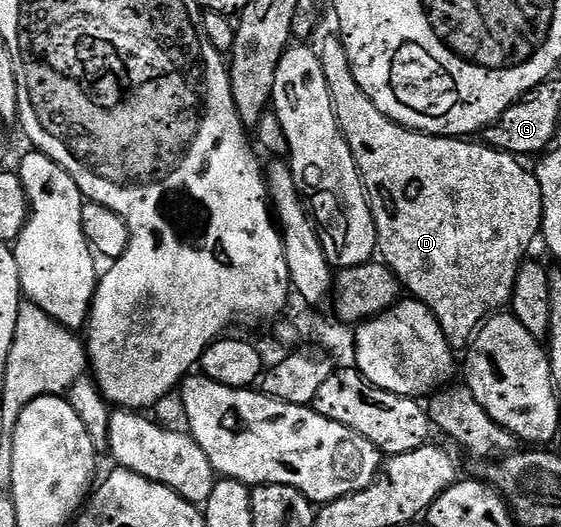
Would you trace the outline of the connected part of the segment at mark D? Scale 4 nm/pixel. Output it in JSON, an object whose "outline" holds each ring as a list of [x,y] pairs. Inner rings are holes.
{"outline":[[[332,36],[332,38],[328,38],[324,42],[324,47],[319,47],[318,50],[320,56],[320,62],[324,65],[324,71],[326,72],[326,80],[328,81],[328,87],[330,88],[330,96],[332,97],[332,103],[334,104],[334,108],[336,109],[336,119],[338,120],[338,124],[340,125],[340,131],[344,133],[344,139],[348,141],[350,144],[350,152],[354,156],[354,160],[356,161],[356,166],[360,169],[360,176],[364,180],[364,185],[366,187],[366,193],[369,199],[374,200],[374,217],[378,223],[378,254],[382,259],[384,265],[389,266],[391,270],[400,278],[401,287],[411,297],[415,298],[418,302],[424,302],[426,304],[426,308],[430,308],[430,312],[436,317],[438,320],[438,324],[442,328],[442,332],[446,336],[446,340],[448,343],[452,345],[453,348],[464,348],[471,343],[472,339],[475,338],[477,330],[480,329],[481,326],[484,325],[485,322],[488,321],[489,318],[492,317],[493,314],[503,311],[505,307],[511,303],[512,293],[514,292],[514,280],[518,276],[518,272],[520,271],[521,262],[525,261],[529,257],[528,249],[532,246],[532,241],[539,239],[542,234],[542,227],[544,225],[544,205],[542,204],[542,188],[538,184],[538,180],[536,179],[535,173],[531,169],[528,170],[523,166],[521,159],[514,154],[503,154],[500,150],[493,150],[491,146],[487,144],[481,144],[479,141],[476,143],[476,140],[461,140],[458,138],[445,138],[443,136],[437,136],[435,134],[421,134],[418,130],[409,130],[406,126],[400,126],[397,122],[390,121],[385,114],[382,112],[378,112],[378,108],[374,108],[374,104],[370,100],[370,96],[366,96],[366,92],[362,92],[362,88],[358,88],[358,80],[354,80],[354,72],[350,68],[350,56],[346,56],[346,48],[344,47],[344,43],[340,41],[339,37]]]}

